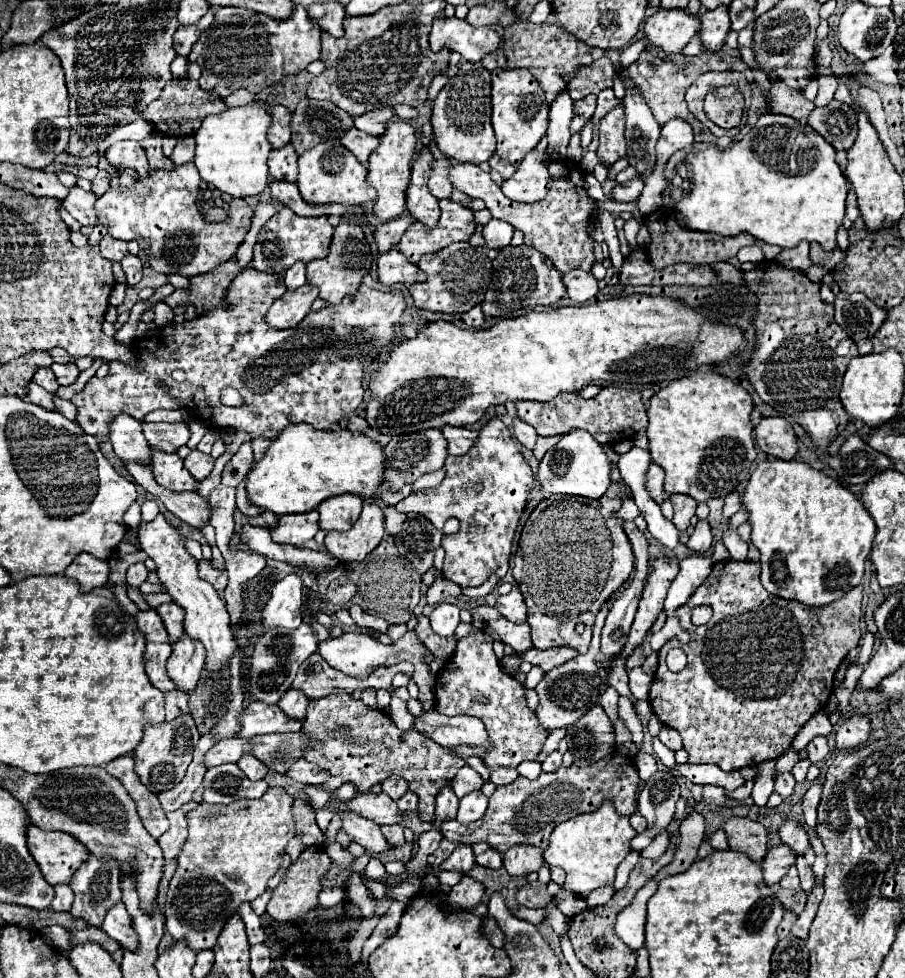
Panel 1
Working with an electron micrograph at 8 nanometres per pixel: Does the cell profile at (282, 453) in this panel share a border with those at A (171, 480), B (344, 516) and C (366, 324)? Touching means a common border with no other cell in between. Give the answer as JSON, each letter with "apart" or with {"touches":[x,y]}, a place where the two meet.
{"A":"apart","B":{"touches":[339,495]},"C":{"touches":[307,424]}}

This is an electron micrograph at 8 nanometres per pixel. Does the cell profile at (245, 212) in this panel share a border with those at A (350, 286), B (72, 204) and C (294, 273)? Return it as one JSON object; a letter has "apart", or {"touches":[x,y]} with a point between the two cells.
{"A":"apart","B":{"touches":[96,212]},"C":"apart"}

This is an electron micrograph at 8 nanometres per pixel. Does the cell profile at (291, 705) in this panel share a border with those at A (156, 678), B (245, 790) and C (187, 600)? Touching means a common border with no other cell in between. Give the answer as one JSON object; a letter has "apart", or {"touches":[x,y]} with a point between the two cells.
{"A":"apart","B":"apart","C":"apart"}

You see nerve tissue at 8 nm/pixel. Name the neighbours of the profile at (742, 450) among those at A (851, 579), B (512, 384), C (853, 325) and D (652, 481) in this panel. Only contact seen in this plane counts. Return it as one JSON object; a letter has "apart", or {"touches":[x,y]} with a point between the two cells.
{"A":{"touches":[747,479]},"B":{"touches":[684,376]},"C":"apart","D":{"touches":[663,476]}}

